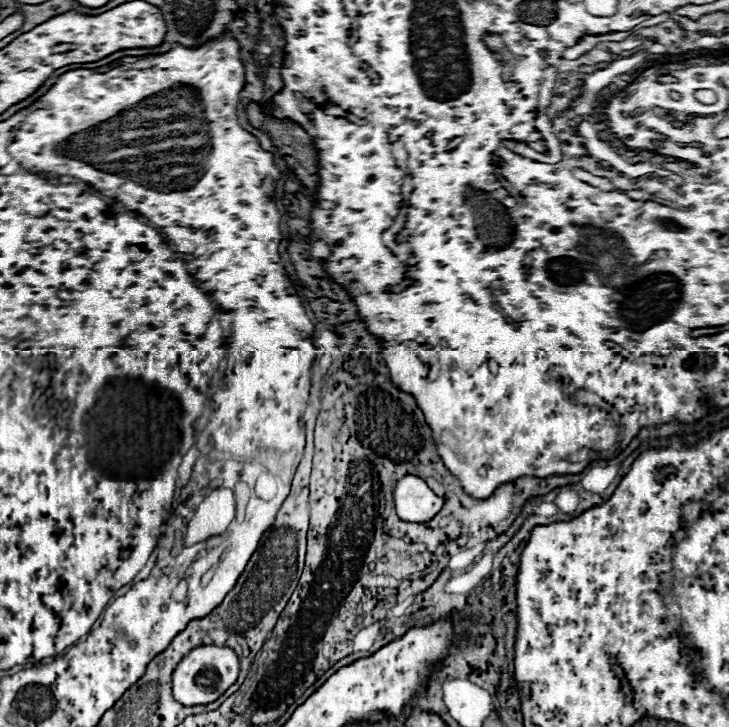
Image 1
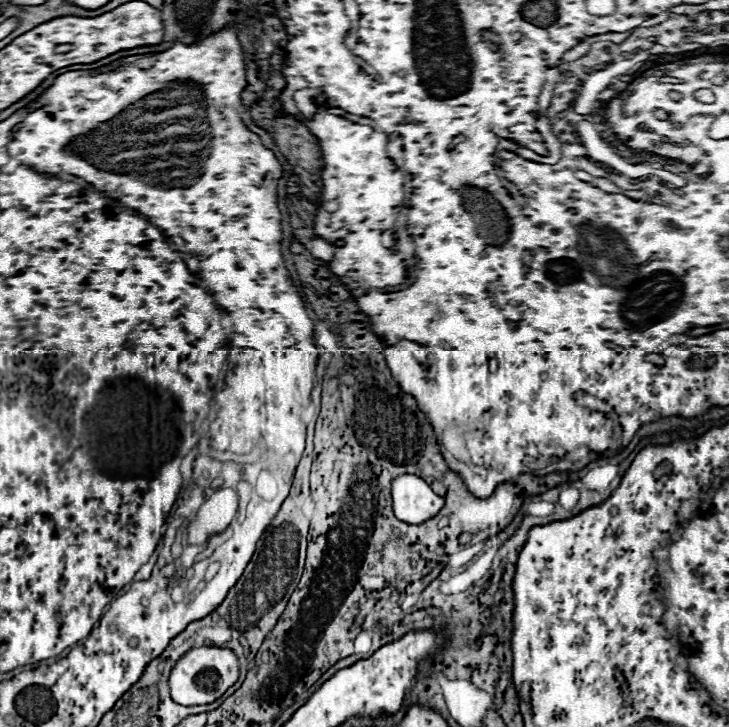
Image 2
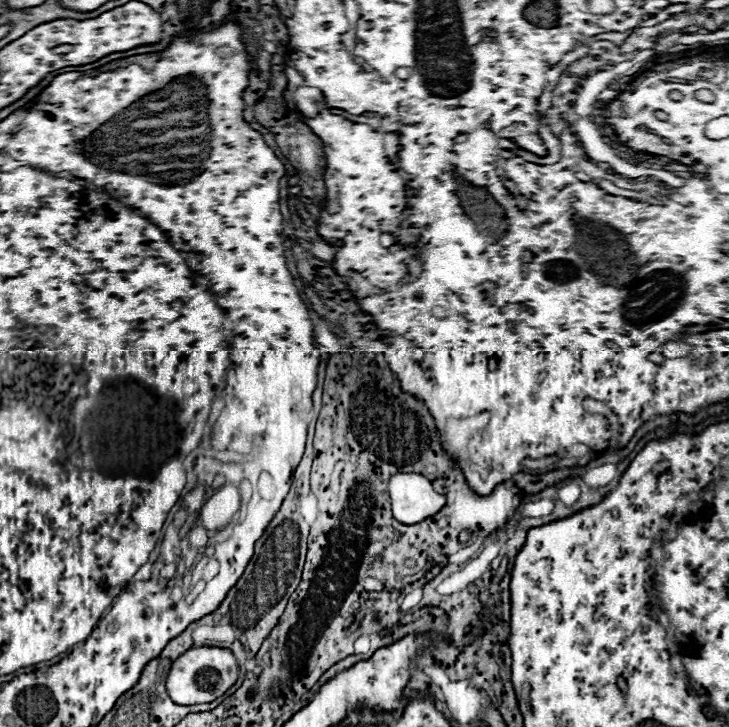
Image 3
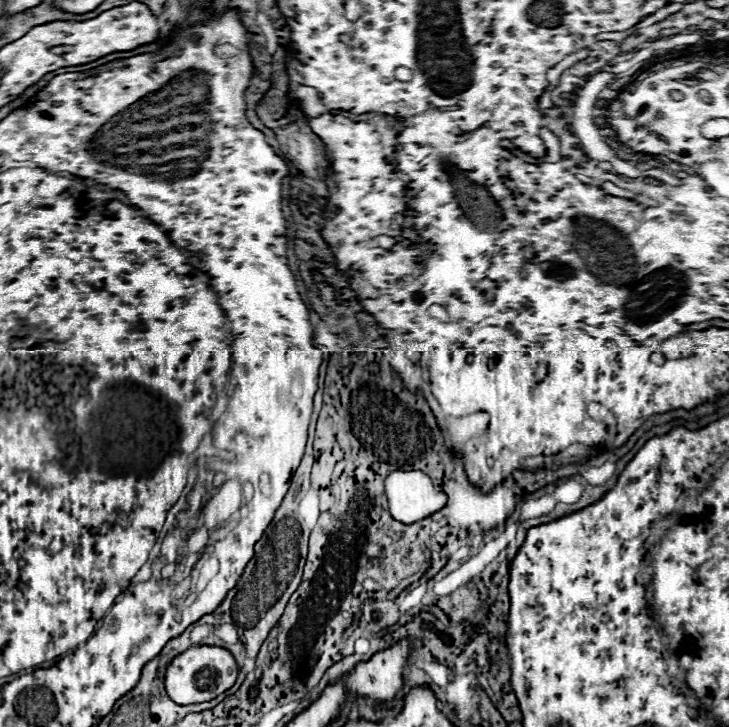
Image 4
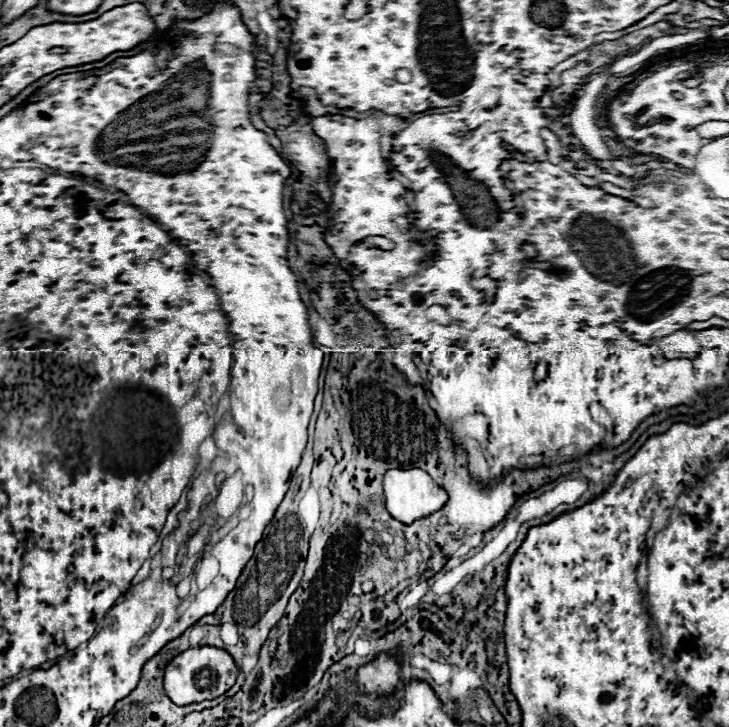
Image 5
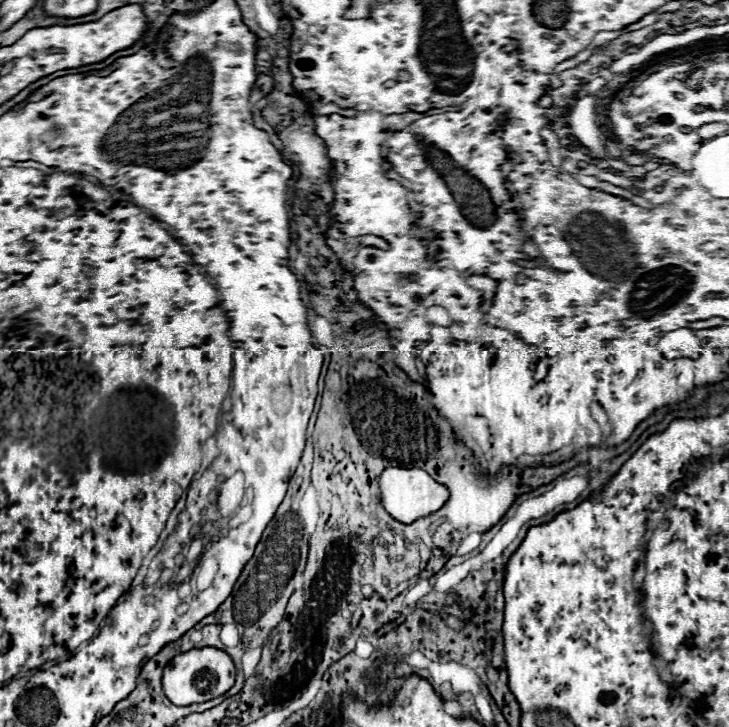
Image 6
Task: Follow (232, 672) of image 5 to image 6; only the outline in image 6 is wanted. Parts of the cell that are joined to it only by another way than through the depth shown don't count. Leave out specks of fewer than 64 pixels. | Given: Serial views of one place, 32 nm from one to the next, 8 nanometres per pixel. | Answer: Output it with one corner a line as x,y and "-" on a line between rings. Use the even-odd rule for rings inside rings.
204,646
204,648
192,648
184,654
174,656
164,668
162,686
164,686
164,694
172,704
188,706
188,704
200,704
200,702
212,700
228,692
234,680
236,680
236,668
232,658
224,650
218,650
214,646

